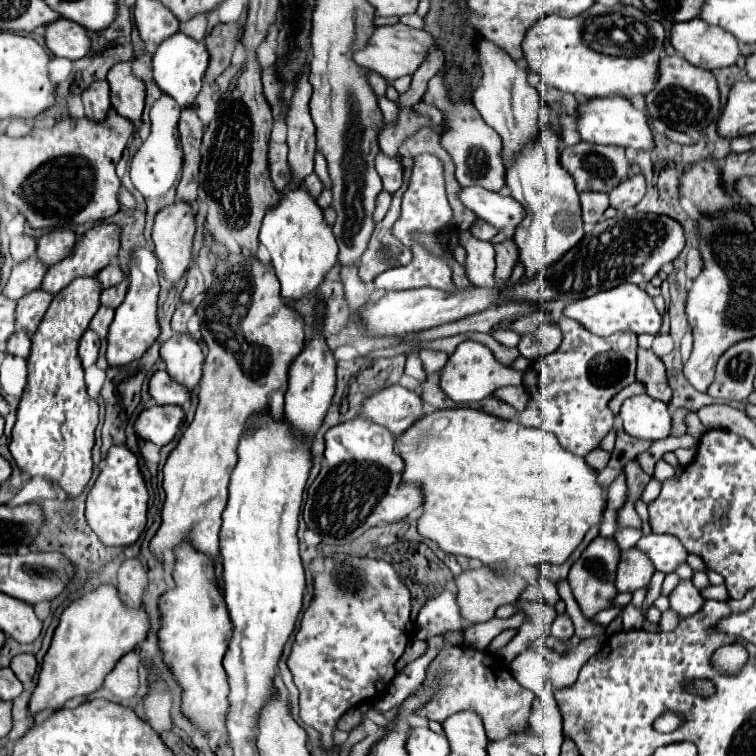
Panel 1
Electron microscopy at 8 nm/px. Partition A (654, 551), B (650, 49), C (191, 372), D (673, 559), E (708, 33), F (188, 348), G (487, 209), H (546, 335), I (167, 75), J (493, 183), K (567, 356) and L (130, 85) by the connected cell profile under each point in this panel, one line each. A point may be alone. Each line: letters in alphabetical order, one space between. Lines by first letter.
A D
B
C F
E
G
H
I
J
K
L

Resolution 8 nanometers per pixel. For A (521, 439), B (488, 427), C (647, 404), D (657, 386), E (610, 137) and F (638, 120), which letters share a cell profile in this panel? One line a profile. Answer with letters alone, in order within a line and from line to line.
A B
C
D
E F

